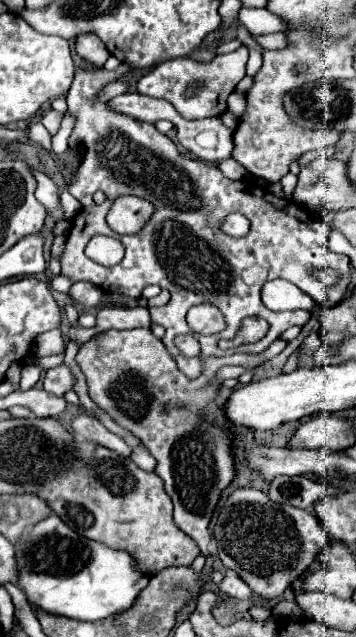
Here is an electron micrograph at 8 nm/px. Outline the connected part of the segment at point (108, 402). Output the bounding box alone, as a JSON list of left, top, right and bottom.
[76,328,286,556]

